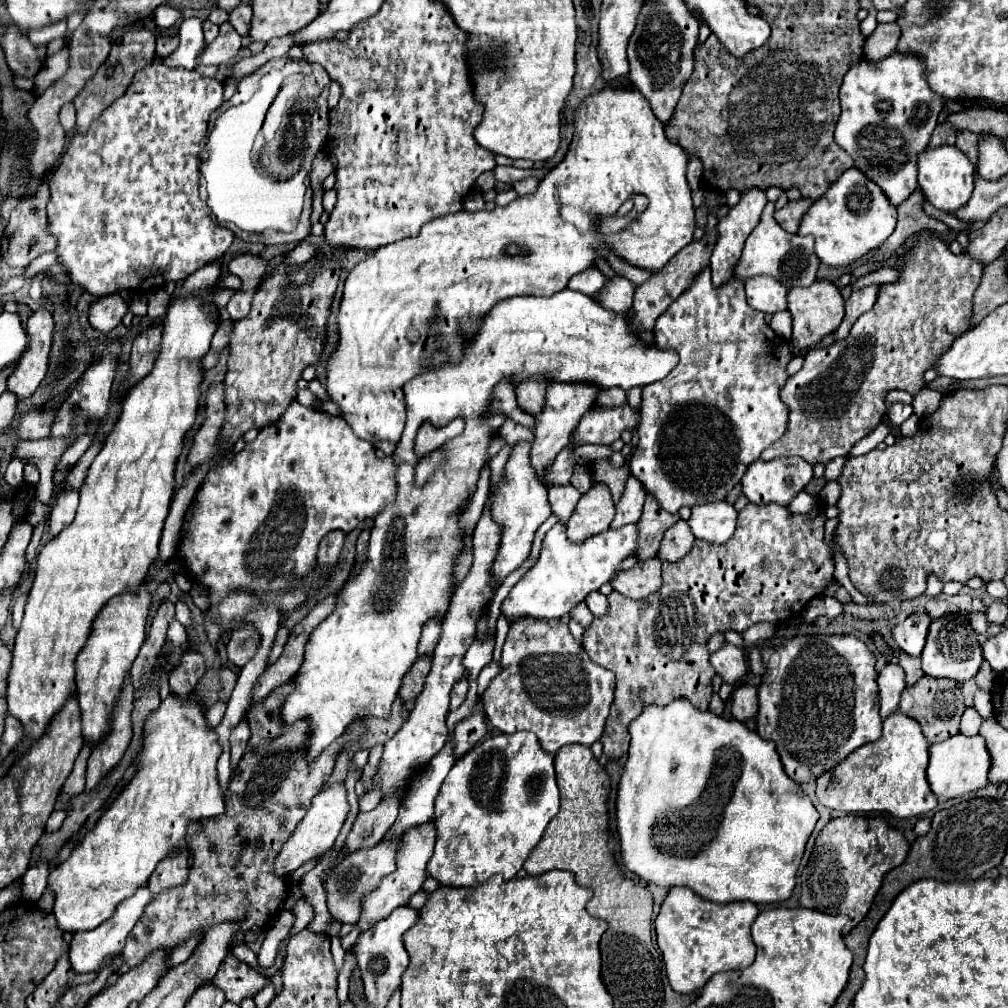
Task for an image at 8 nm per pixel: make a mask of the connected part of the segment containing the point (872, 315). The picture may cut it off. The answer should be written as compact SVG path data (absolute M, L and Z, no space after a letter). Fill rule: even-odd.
M925 230L917 246L905 256L905 266L899 270L901 280L895 284L883 284L875 306L865 312L851 328L845 340L831 346L815 346L805 354L803 368L789 376L781 390L781 400L789 408L789 424L785 436L777 444L769 446L761 460L773 460L779 456L801 456L809 464L827 464L837 456L847 456L849 450L871 434L885 418L887 404L885 396L889 390L905 390L917 394L923 386L923 374L933 368L933 360L953 344L959 332L969 330L973 292L979 286L983 266L967 254L955 256L945 242L929 236Z

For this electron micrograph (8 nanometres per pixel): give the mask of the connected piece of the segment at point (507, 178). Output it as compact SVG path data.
M495 166L495 178L499 182L515 182L515 180L523 180L525 176L537 176L537 178L543 178L547 174L547 170L519 170L519 168L513 168L513 166Z

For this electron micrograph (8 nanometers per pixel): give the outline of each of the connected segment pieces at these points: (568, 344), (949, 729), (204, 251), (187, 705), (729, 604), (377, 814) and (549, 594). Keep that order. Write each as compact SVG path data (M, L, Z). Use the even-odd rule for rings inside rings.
M569 288L557 292L555 296L513 296L509 300L499 300L483 318L481 318L481 324L477 326L475 330L475 338L463 346L463 356L461 360L449 360L445 352L433 352L431 358L425 358L423 360L423 370L417 378L409 380L405 384L405 406L407 406L407 422L405 422L405 430L403 430L403 436L401 436L401 444L395 446L395 452L393 452L393 460L397 464L397 472L395 472L395 480L397 480L397 496L393 500L393 504L389 504L389 508L383 508L383 512L379 512L375 516L375 524L373 524L373 530L371 530L371 538L369 538L369 544L367 544L367 552L365 552L365 564L361 566L361 572L357 572L357 576L353 576L353 580L347 578L347 582L343 584L343 590L341 590L341 596L337 598L337 604L333 608L333 612L313 630L309 642L305 644L305 656L303 656L303 664L301 668L297 670L295 678L293 678L293 684L295 684L295 690L285 698L283 706L281 706L281 720L285 724L293 724L297 720L309 720L309 740L307 740L307 760L315 760L331 742L335 742L351 722L355 722L357 718L365 718L367 716L367 704L375 704L375 718L387 718L389 712L391 712L391 704L393 700L397 698L397 692L401 688L401 682L403 682L403 676L411 670L411 666L417 662L419 658L419 652L417 652L417 646L419 646L419 640L421 640L421 628L425 622L433 620L433 618L443 618L447 608L449 608L449 602L451 602L451 594L453 594L453 564L457 560L457 556L461 554L463 550L463 528L459 526L459 520L461 520L461 514L465 512L467 504L469 504L469 498L475 494L475 488L477 488L477 480L479 480L479 472L485 468L485 448L489 446L489 440L493 440L493 436L497 436L499 428L503 426L503 422L507 420L501 412L495 412L491 408L491 402L493 402L493 388L495 384L507 380L511 384L521 384L523 380L527 378L543 378L545 382L581 382L581 384L595 384L597 388L605 390L605 388L613 388L613 386L619 386L623 390L629 390L633 386L647 386L655 380L661 380L665 378L679 362L679 356L671 350L657 350L653 344L647 344L643 338L639 338L635 332L629 330L627 326L627 314L617 314L617 312L609 312L609 308L601 308L601 304L597 304L595 298L587 296L587 294L581 294L581 292L573 292ZM455 418L463 418L465 420L465 430L461 436L453 438L453 440L447 440L443 446L441 446L441 452L449 452L449 460L445 460L445 464L441 464L441 468L437 468L437 472L433 472L433 480L427 480L423 486L415 486L415 466L417 466L417 456L413 456L413 440L417 436L417 428L421 424L425 424L425 420L429 420L433 426L441 428L445 424L449 424L451 420Z
M923 676L915 686L905 688L905 692L901 694L899 710L915 718L921 724L927 742L935 744L935 742L947 740L953 734L959 734L959 720L961 720L961 714L965 712L965 700L957 682Z
M153 62L137 72L133 78L133 84L127 88L125 96L121 96L117 102L113 102L105 112L87 128L87 132L75 132L65 154L61 156L59 166L51 174L49 180L49 202L47 202L47 220L49 220L49 234L57 238L57 262L65 268L67 276L71 278L75 288L81 288L93 296L105 296L115 294L119 290L133 290L133 288L159 288L167 282L183 282L187 276L191 276L195 270L199 270L205 264L211 264L227 252L231 246L235 234L229 232L229 228L223 228L213 222L209 208L199 198L199 154L203 150L203 142L207 138L207 126L209 116L213 110L217 110L223 104L223 84L215 78L205 78L195 70L183 70L183 68L169 68L161 62Z
M169 694L161 702L161 706L147 718L143 750L137 756L139 770L135 772L127 788L107 808L97 826L73 850L73 854L49 874L47 886L55 892L53 914L61 930L79 932L97 928L103 920L107 920L107 916L113 916L117 904L133 896L137 888L147 886L149 876L165 856L187 850L189 822L215 818L225 812L215 770L219 754L221 746L217 742L217 734L215 730L207 728L203 708L191 702L191 698L179 698L175 694Z
M747 504L739 516L737 516L737 528L735 528L735 534L725 542L725 544L709 544L709 542L703 542L703 540L695 540L691 552L681 558L679 562L663 562L663 586L653 592L651 596L635 602L631 598L625 598L623 594L619 592L611 592L607 598L609 598L609 612L603 616L603 618L595 618L591 622L591 626L585 630L583 634L583 648L585 652L589 654L589 658L597 664L601 664L603 668L609 668L615 672L617 676L617 690L615 690L615 700L611 704L611 714L607 718L607 724L605 724L605 732L601 736L601 744L603 744L603 752L611 758L611 760L619 760L621 756L627 754L629 750L629 722L635 720L645 706L649 704L669 704L669 700L677 700L677 698L687 698L697 710L705 712L709 708L709 700L711 700L711 680L715 676L715 670L709 662L709 650L707 650L707 642L709 638L715 634L715 632L729 632L729 630L735 630L735 632L745 632L749 626L757 624L757 622L781 622L781 620L787 620L791 616L797 616L805 610L805 606L809 604L809 600L817 598L823 594L823 590L829 586L829 582L833 582L833 554L825 542L825 506L823 504L817 504L811 512L807 514L793 514L791 510L787 510L785 506L777 506L777 504L765 504L765 506L753 506L753 504Z
M399 790L395 796L383 800L375 810L359 812L359 816L357 816L347 840L345 840L345 846L347 846L349 854L355 852L355 850L369 848L369 846L375 846L375 844L381 842L385 832L389 832L389 828L397 820L403 796L405 796L405 792Z
M555 524L543 540L537 564L513 586L509 596L503 600L501 614L507 618L509 624L525 616L551 620L569 614L579 602L587 598L587 594L599 590L605 582L609 582L615 576L619 564L635 550L635 546L637 546L635 524L627 524L619 530L601 532L585 540L583 544L571 542L565 534L565 526Z

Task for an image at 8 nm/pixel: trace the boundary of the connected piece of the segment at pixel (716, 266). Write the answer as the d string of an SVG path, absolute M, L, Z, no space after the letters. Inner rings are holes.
M753 188L751 192L745 192L741 194L741 200L735 208L731 208L731 212L719 220L717 224L717 230L719 230L719 240L715 244L715 250L711 254L711 276L713 276L713 284L715 288L729 282L733 276L735 276L735 266L739 262L739 256L741 256L741 250L743 250L743 244L747 240L747 236L753 232L753 228L759 224L761 220L761 212L767 204L767 198L765 198L765 192L761 192L759 188Z

